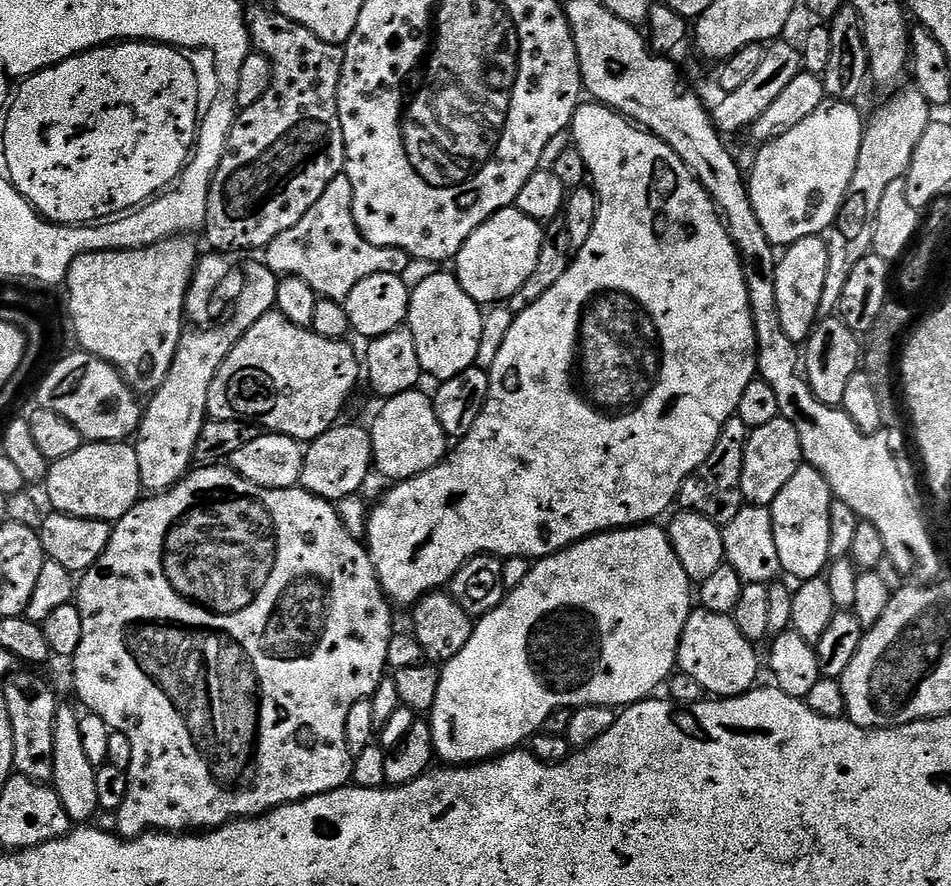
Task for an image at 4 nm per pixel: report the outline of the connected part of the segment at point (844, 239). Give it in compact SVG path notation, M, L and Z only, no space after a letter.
M915 86L901 87L889 96L892 97L872 117L867 117L862 150L858 150L858 166L854 166L854 178L850 178L850 186L846 190L846 198L836 216L835 225L826 233L828 273L826 286L822 286L821 317L833 315L839 309L842 289L850 279L850 270L854 270L854 266L858 266L858 262L862 262L862 258L872 252L878 205L882 203L890 182L903 180L907 176L914 150L934 120L933 109Z

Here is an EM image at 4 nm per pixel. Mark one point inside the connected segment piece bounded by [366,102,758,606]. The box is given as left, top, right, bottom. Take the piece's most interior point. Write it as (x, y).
(611, 390)

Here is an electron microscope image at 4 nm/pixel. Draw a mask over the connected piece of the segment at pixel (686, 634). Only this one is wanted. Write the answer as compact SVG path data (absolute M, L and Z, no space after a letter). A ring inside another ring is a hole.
M697 607L682 630L676 662L679 671L695 678L705 693L716 698L740 696L752 691L757 683L756 675L760 672L760 664L762 668L761 657L759 660L752 648L755 648L753 641L744 637L731 616L714 614L710 610Z

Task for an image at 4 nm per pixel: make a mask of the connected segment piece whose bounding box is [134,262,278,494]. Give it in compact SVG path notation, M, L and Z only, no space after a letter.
M262 262L246 265L244 289L236 300L236 313L221 328L204 326L199 330L185 331L181 336L170 374L166 374L166 382L162 382L159 390L152 393L147 401L140 418L140 427L134 433L141 489L152 494L167 492L183 476L188 475L194 464L192 455L198 434L202 434L202 426L209 419L210 386L237 340L246 330L250 330L250 326L254 326L254 322L258 322L258 318L275 309L277 283L276 273Z

